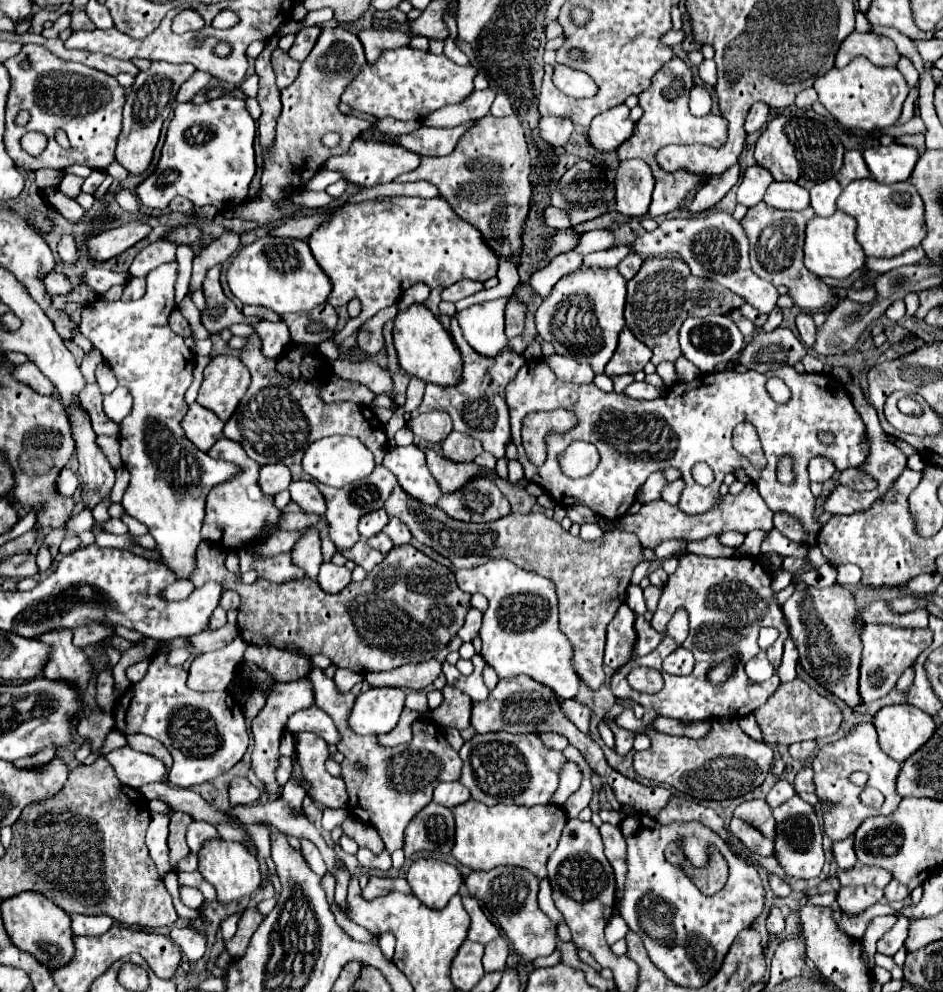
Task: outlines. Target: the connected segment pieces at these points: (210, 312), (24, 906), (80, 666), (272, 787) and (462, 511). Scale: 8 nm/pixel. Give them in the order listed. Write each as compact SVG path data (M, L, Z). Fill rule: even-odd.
M220 265L212 267L204 279L204 297L206 297L206 309L204 309L204 327L210 333L220 333L222 329L234 325L234 323L256 323L258 317L244 317L236 305L224 295L220 285Z
M20 893L18 897L6 899L2 903L2 919L4 927L12 939L12 943L30 953L38 963L44 967L58 969L60 965L68 965L72 961L74 943L72 943L72 927L70 927L70 915L64 913L56 903L48 901L40 893Z
M56 629L56 633L38 637L38 641L50 645L50 659L48 665L44 665L42 675L50 679L80 681L82 689L86 689L94 673L94 665L90 663L84 649L72 643L72 633L72 629Z
M296 679L290 683L276 683L276 689L272 689L272 693L268 693L266 697L266 705L262 707L262 711L252 719L252 735L254 735L254 751L252 751L252 769L258 775L258 779L266 785L268 791L276 793L280 791L280 785L274 779L274 771L278 767L278 747L280 747L280 739L282 733L286 731L286 723L288 717L300 709L308 709L312 707L314 701L314 693L312 693L312 683L308 679Z
M484 473L476 475L456 493L442 493L438 507L450 517L466 523L490 523L510 513L510 503L492 477Z

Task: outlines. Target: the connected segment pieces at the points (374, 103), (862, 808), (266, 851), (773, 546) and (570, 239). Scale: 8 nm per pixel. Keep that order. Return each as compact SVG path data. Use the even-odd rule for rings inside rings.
M406 45L388 49L374 63L366 63L344 89L340 101L374 117L422 121L448 103L464 101L474 91L476 75L478 69L472 65L456 65L446 55L434 55Z
M860 723L846 737L842 737L840 741L834 741L834 743L828 743L826 747L822 747L812 761L812 769L814 769L816 795L820 799L832 801L832 807L824 813L824 831L832 841L842 841L842 839L850 837L866 817L888 815L900 803L900 795L896 793L896 777L900 773L900 763L892 761L892 757L888 757L880 749L876 727L872 723ZM854 771L868 773L868 783L866 785L876 787L876 789L882 791L886 801L880 809L872 809L872 807L866 807L866 805L860 803L862 787L852 785L850 779L848 779L850 773L854 773Z
M242 825L242 827L248 831L252 843L254 843L256 849L258 849L258 862L262 877L261 888L264 888L268 883L268 867L265 859L266 857L270 857L270 829L266 829L266 825Z
M772 529L768 533L768 537L762 541L760 547L762 553L778 553L778 555L790 555L790 557L798 557L798 559L806 559L806 545L802 543L794 543L786 537L782 537L782 533L778 533L776 529Z
M572 229L560 231L560 233L550 241L550 245L548 245L548 249L546 249L546 257L552 259L552 257L556 257L556 255L560 255L560 253L566 253L566 251L574 249L576 245L578 245L578 237L576 237L576 233L574 233Z

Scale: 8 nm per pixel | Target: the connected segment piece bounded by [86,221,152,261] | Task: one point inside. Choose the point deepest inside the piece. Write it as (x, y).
(111, 243)

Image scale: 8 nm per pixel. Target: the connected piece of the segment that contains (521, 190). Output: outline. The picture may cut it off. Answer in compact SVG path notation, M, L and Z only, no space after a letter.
M514 113L508 117L486 115L478 119L464 133L464 137L460 137L450 155L422 157L414 171L398 177L398 183L420 179L434 183L448 205L482 233L486 245L498 257L510 257L516 267L520 265L522 225L528 215L532 185L528 145L524 139L524 129Z

